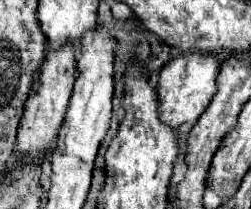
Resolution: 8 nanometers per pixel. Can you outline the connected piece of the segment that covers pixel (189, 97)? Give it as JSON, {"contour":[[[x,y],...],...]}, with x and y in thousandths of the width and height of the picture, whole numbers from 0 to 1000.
{"contour":[[[721,263],[673,292],[641,330],[633,397],[625,397],[625,483],[633,483],[641,579],[689,617],[705,617],[729,589],[777,589],[865,435],[865,407],[857,407],[865,340],[873,340],[873,311],[849,263]]]}

